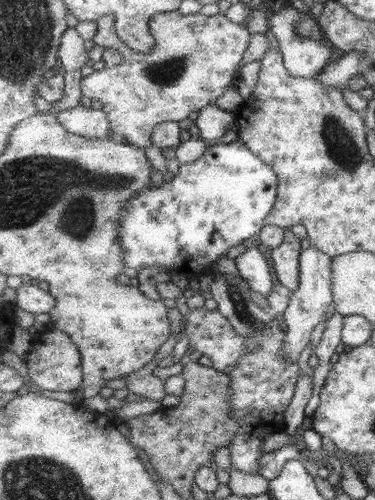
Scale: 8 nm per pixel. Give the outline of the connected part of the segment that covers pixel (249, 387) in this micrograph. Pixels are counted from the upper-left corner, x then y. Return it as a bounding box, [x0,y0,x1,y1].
[209,273,302,475]

